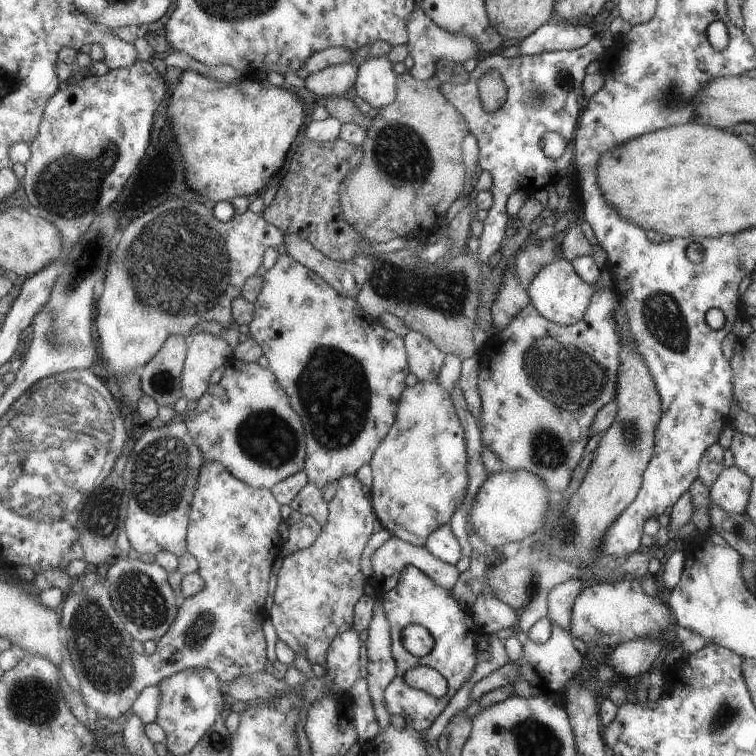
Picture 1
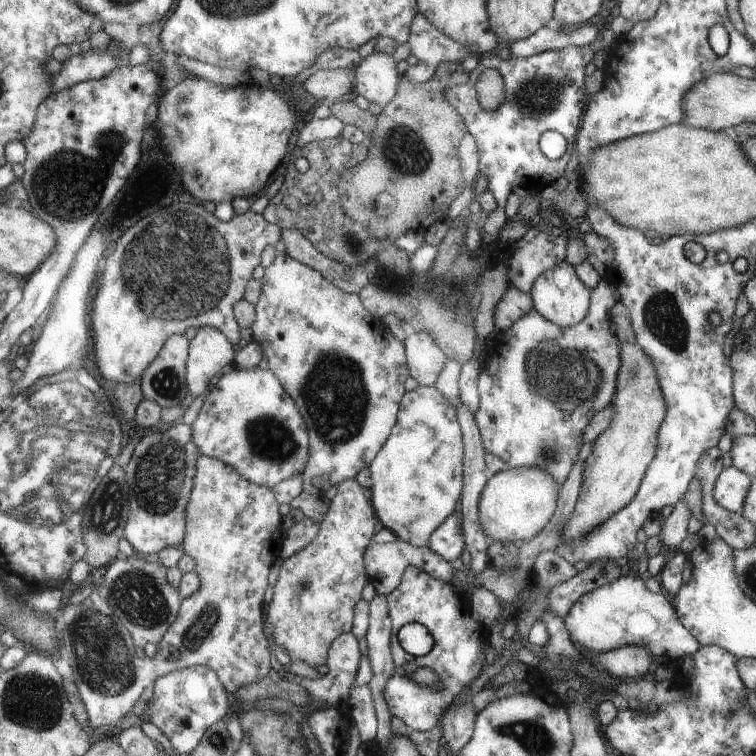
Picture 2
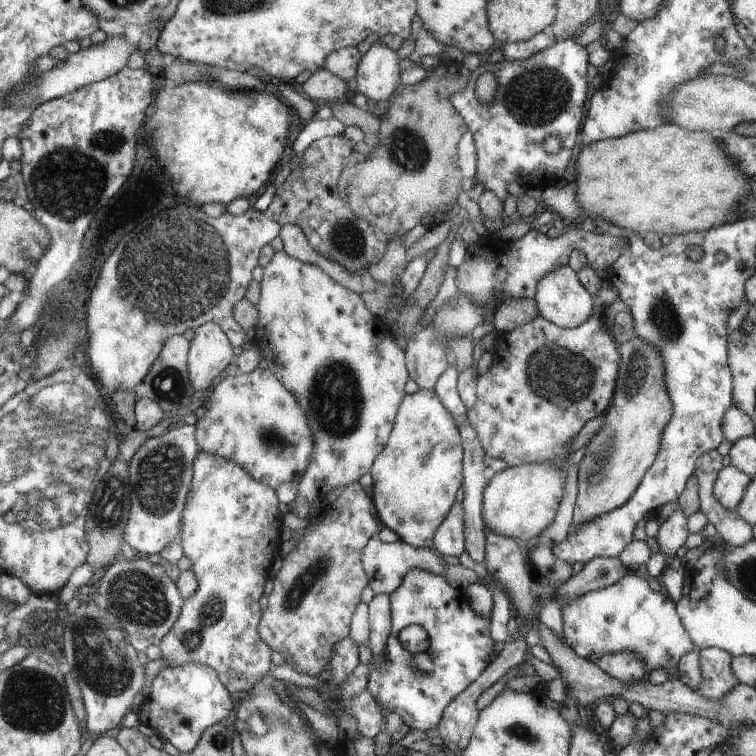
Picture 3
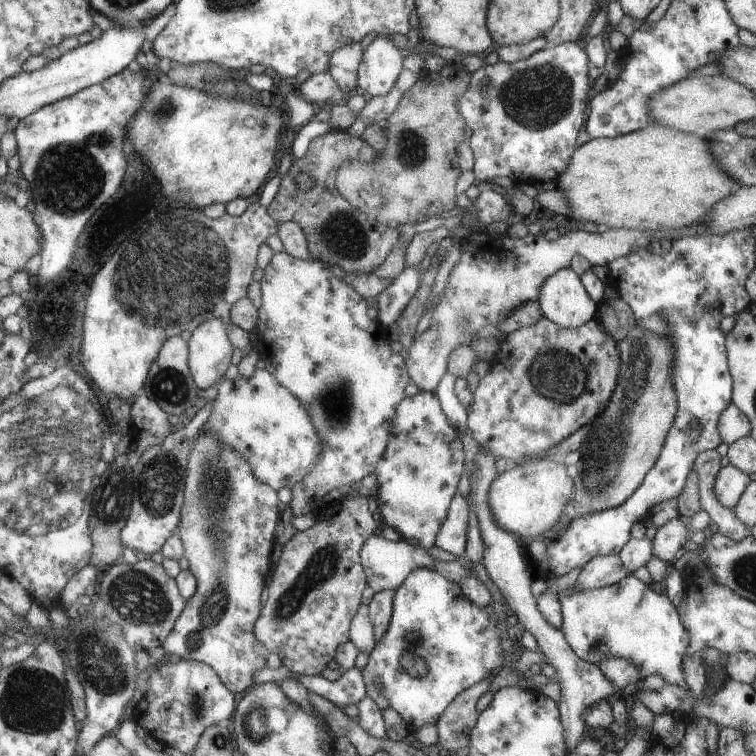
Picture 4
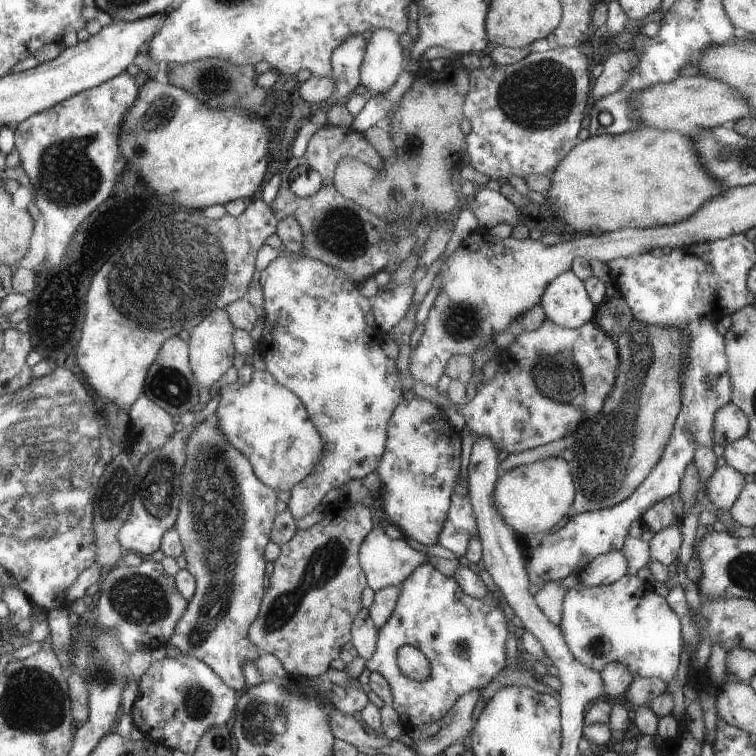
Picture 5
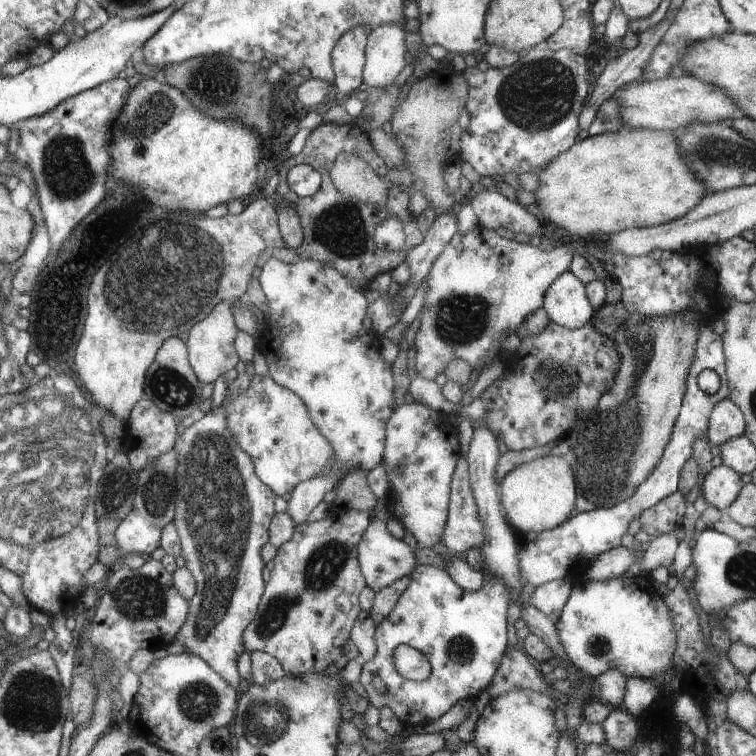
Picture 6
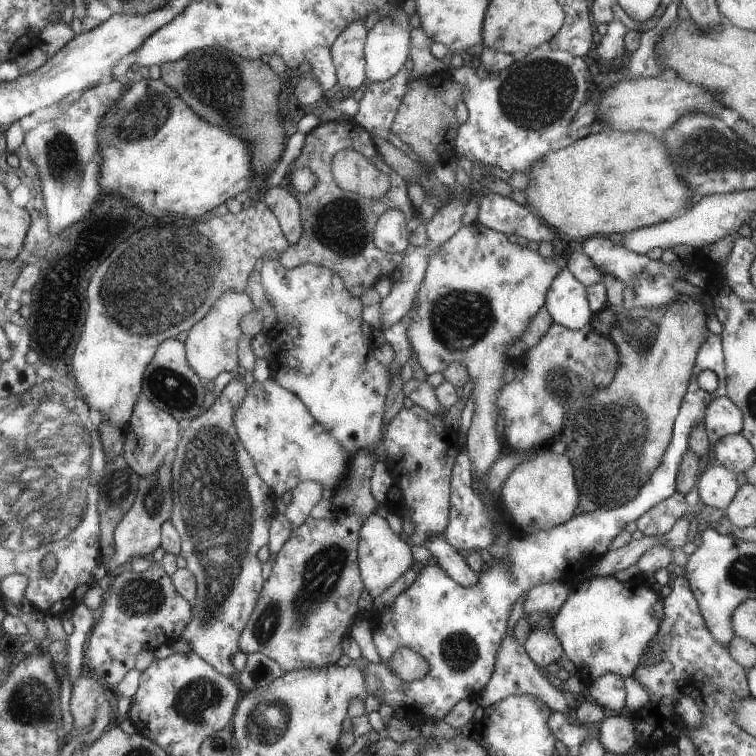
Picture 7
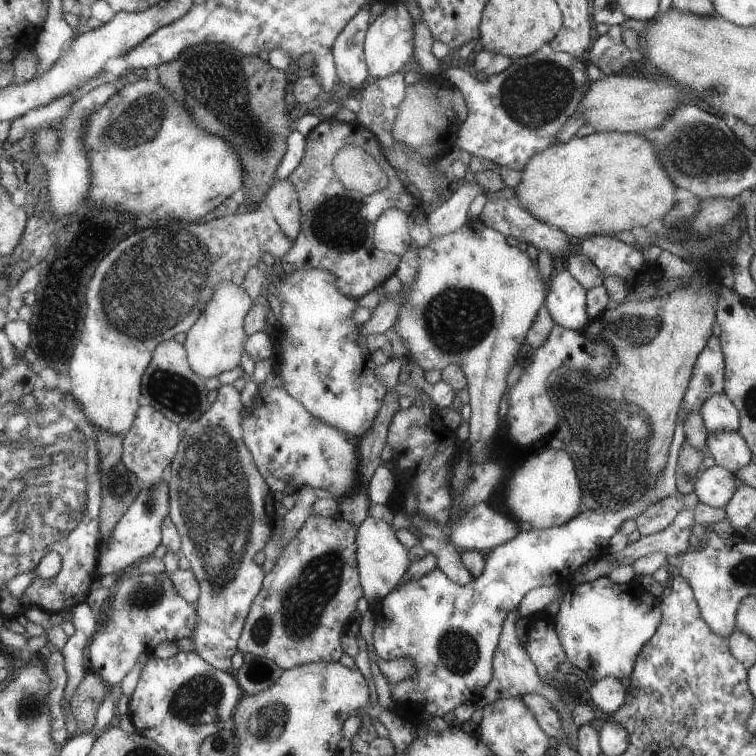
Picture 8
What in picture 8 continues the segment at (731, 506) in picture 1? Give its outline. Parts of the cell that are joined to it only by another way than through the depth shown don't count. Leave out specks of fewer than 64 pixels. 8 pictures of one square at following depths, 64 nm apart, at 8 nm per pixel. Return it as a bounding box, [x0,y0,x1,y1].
[692,464,735,508]

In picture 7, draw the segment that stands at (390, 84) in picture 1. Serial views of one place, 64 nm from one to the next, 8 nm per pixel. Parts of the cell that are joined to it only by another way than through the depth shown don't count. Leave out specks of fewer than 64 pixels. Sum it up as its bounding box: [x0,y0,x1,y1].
[363,6,409,83]

